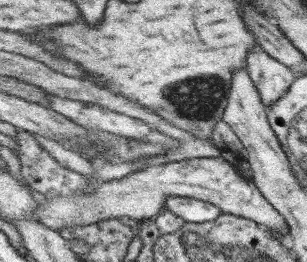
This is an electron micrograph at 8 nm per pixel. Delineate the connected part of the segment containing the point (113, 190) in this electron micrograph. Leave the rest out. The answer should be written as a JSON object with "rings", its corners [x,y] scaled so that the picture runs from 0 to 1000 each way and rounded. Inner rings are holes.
{"rings":[[[723,595],[707,603],[629,603],[586,618],[557,618],[528,634],[492,634],[443,649],[388,687],[336,695],[290,744],[238,744],[238,752],[153,756],[143,782],[124,779],[107,824],[160,863],[169,878],[221,878],[244,863],[283,863],[394,832],[469,840],[511,828],[524,794],[541,786],[550,752],[619,752],[700,775],[726,813],[775,821],[870,870],[896,889],[935,897],[948,885],[928,828],[863,760],[824,691],[788,676],[759,622]]]}

